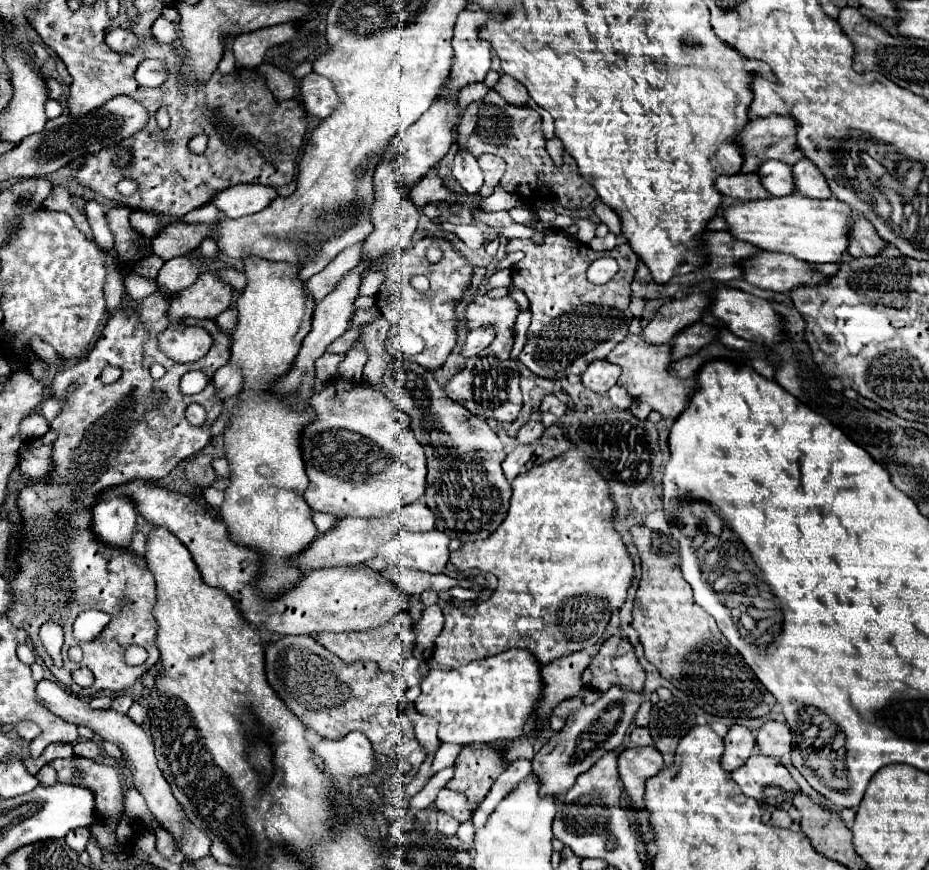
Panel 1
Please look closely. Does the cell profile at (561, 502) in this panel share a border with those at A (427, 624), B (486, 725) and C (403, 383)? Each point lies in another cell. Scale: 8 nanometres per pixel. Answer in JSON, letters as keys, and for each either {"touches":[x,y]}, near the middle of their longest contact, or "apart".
{"A":{"touches":[442,628]},"B":{"touches":[492,656]},"C":{"touches":[500,524]}}

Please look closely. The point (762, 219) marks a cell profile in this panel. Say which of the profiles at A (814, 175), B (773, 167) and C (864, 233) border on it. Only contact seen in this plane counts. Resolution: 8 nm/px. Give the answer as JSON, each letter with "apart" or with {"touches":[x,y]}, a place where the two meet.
{"A":{"touches":[813,197]},"B":{"touches":[785,195]},"C":{"touches":[851,235]}}

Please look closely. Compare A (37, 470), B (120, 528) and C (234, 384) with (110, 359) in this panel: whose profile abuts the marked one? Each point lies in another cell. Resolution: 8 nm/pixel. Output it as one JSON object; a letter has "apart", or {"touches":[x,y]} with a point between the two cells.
{"A":{"touches":[50,468]},"B":{"touches":[96,536]},"C":{"touches":[212,382]}}

